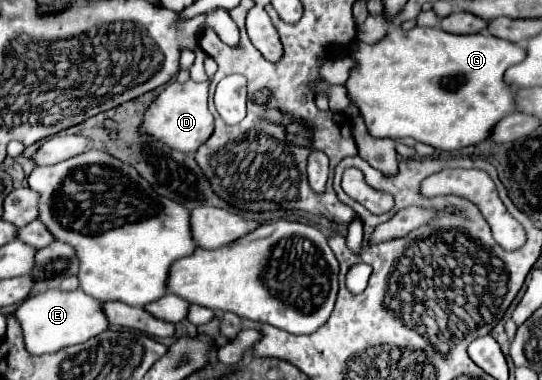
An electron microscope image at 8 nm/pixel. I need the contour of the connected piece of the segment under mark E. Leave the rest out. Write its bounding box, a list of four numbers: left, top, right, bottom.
[16,289,108,355]

